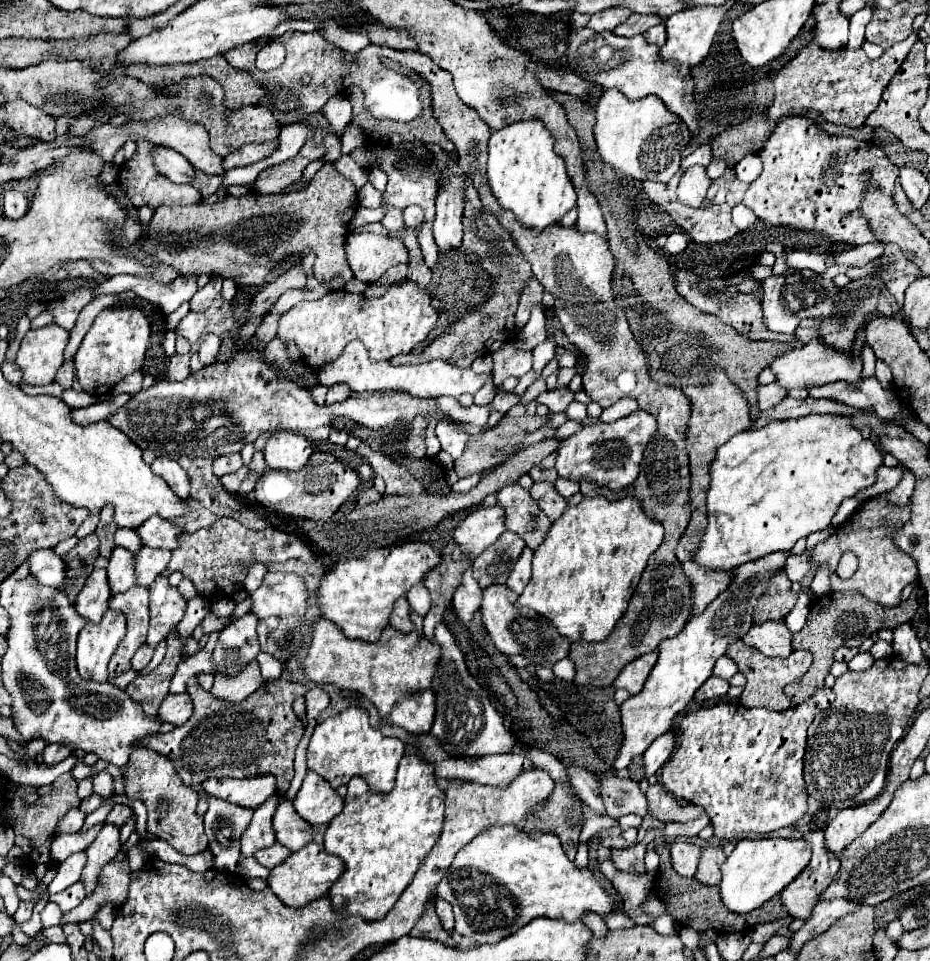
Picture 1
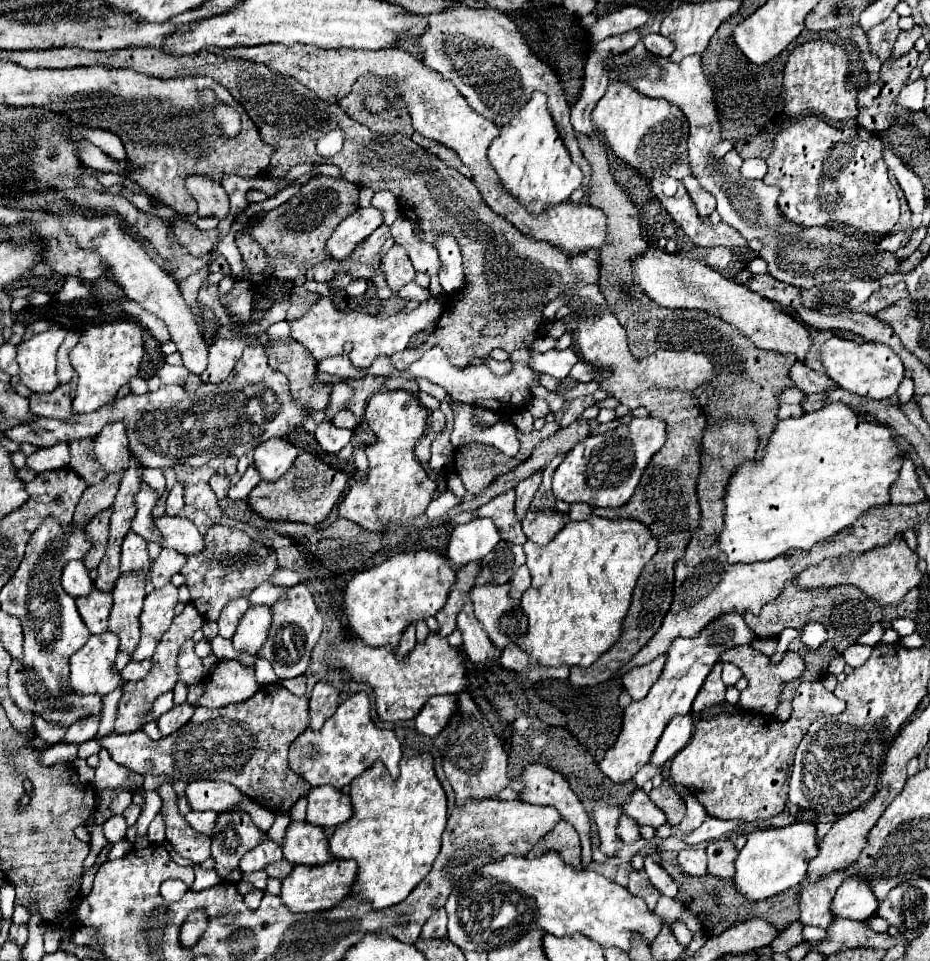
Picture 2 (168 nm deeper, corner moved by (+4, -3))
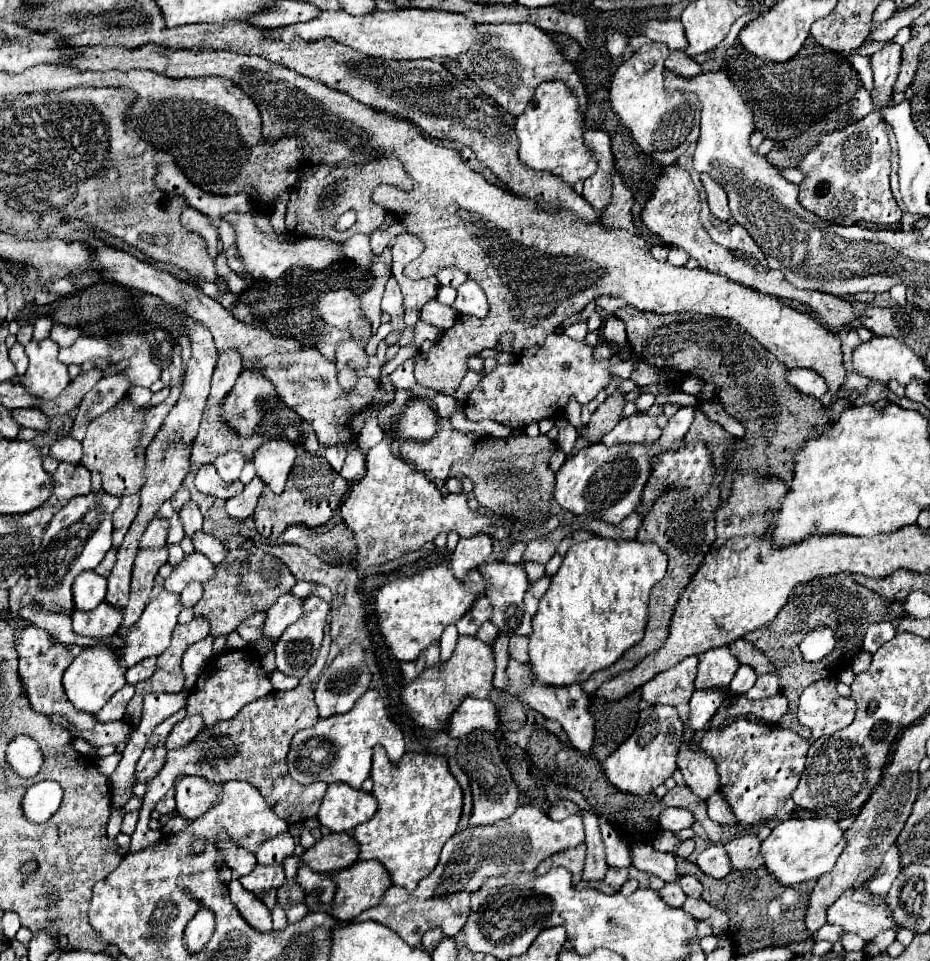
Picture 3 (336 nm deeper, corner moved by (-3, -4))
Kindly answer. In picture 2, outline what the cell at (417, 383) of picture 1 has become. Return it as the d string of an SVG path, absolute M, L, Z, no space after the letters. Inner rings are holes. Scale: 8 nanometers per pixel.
M432 348L428 350L418 362L414 362L412 366L408 366L404 370L410 376L424 376L428 380L432 380L434 384L448 388L448 394L462 404L470 404L470 406L482 406L488 408L492 412L498 414L512 414L522 410L530 398L532 398L532 384L540 384L540 372L534 372L528 364L520 364L516 362L512 366L512 370L504 376L496 376L488 366L480 364L480 366L466 366L466 368L454 368L448 358L444 356L444 352L440 348Z

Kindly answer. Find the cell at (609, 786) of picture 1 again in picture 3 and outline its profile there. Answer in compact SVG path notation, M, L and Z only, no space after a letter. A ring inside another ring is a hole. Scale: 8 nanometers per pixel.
M667 807L661 815L659 815L659 827L665 829L665 831L679 831L679 829L687 829L691 827L695 821L693 821L693 815L685 809L673 809L673 807Z

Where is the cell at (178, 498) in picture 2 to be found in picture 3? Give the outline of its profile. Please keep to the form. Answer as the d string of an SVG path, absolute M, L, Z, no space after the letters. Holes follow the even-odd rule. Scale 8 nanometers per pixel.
M189 499L185 505L183 505L183 509L179 511L179 519L181 519L181 523L183 523L183 529L185 529L185 535L193 535L195 531L199 531L201 529L201 525L203 525L203 515L201 515L201 511L199 511L199 507Z

